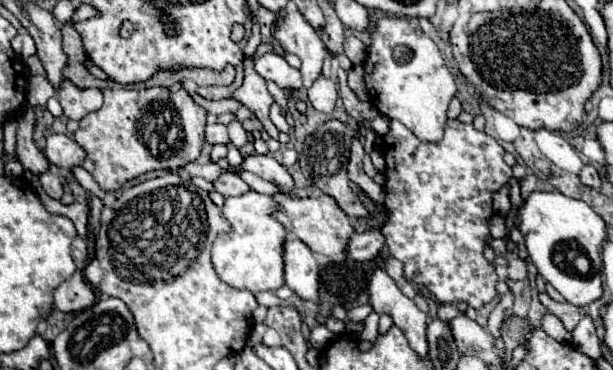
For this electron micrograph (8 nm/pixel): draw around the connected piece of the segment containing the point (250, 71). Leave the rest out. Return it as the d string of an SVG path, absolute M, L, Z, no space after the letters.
M244 56L242 64L244 64L244 82L232 94L232 98L240 100L244 106L248 106L256 114L256 118L264 124L264 130L272 138L278 138L280 132L278 132L278 128L268 118L268 110L274 104L274 98L272 98L272 94L266 88L266 80L254 70L254 58Z

